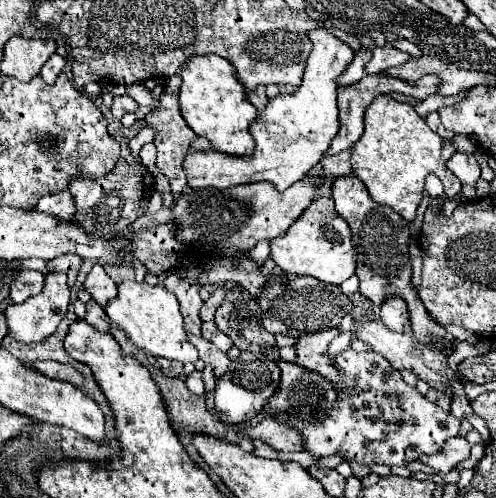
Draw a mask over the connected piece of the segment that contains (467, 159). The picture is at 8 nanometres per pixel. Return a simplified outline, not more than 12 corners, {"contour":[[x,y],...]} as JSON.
{"contour":[[454,153],[446,167],[462,185],[476,185],[480,165],[474,155]]}

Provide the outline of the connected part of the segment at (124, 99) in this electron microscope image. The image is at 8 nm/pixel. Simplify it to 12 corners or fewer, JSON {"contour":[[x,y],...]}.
{"contour":[[130,95],[114,97],[110,107],[116,119],[124,113],[136,111],[136,103]]}

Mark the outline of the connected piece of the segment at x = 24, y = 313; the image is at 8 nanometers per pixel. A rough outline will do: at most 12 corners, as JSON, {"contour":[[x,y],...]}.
{"contour":[[46,275],[44,289],[6,307],[8,337],[44,341],[66,317],[64,275]]}

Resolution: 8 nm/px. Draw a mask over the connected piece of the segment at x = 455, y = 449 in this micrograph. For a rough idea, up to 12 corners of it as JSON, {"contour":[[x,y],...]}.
{"contour":[[464,437],[448,439],[436,455],[418,461],[448,473],[470,457]]}

